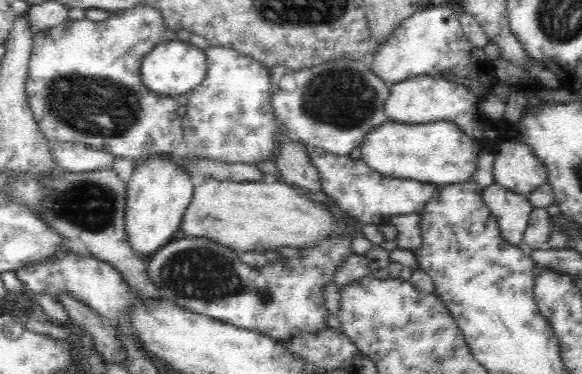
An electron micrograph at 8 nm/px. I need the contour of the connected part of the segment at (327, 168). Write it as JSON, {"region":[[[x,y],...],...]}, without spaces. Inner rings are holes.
{"region":[[[306,148],[308,159],[318,170],[322,192],[331,196],[337,206],[359,224],[379,226],[389,224],[393,216],[420,213],[427,199],[436,195],[441,185],[425,184],[418,180],[386,177],[371,170],[363,159],[351,159],[321,149]]]}

